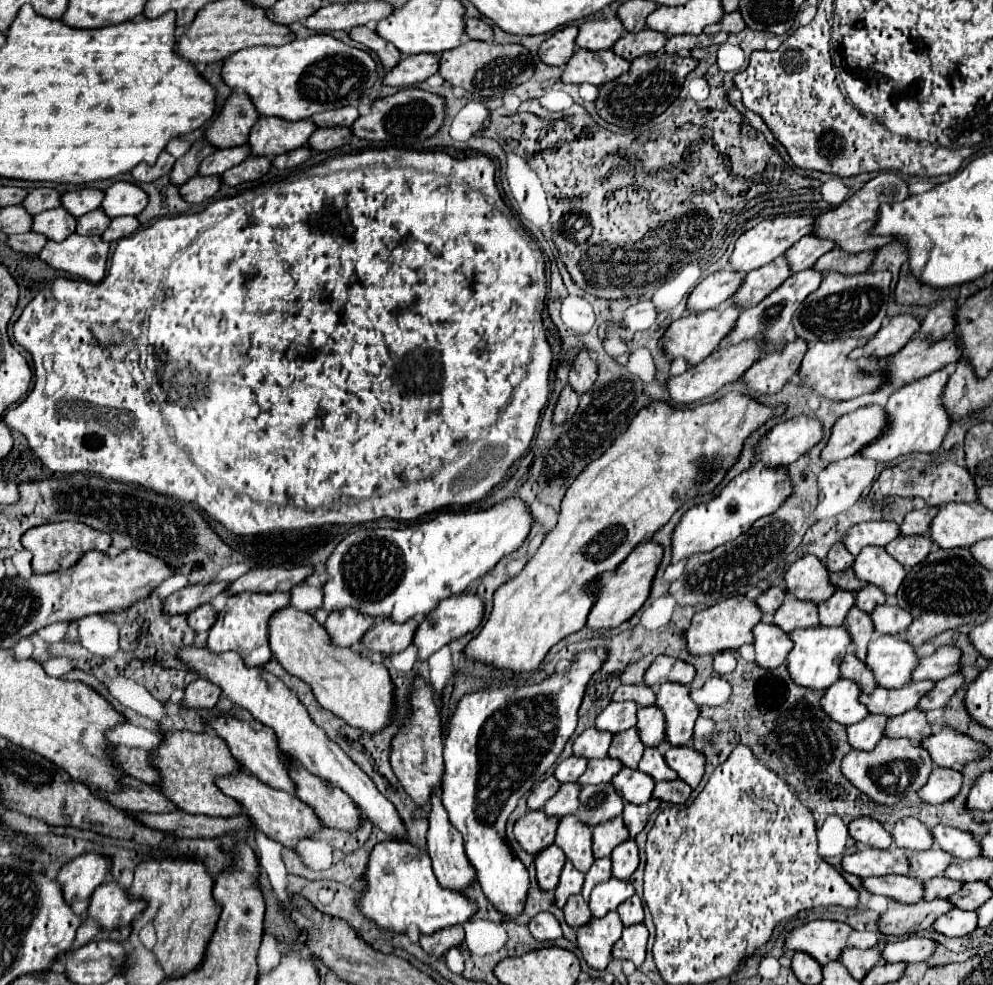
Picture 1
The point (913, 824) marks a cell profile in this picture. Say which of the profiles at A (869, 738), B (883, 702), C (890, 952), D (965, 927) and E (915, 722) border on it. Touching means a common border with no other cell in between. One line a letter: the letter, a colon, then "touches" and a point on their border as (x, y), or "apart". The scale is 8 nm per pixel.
A: apart
B: apart
C: apart
D: apart
E: apart

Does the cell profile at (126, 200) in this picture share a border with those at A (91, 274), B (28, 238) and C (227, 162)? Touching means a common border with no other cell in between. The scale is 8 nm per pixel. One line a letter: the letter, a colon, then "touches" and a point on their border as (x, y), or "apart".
A: apart
B: apart
C: apart

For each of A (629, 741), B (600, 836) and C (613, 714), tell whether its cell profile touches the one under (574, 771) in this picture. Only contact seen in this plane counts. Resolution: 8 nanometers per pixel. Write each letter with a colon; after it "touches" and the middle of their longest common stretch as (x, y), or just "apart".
A: apart
B: apart
C: apart

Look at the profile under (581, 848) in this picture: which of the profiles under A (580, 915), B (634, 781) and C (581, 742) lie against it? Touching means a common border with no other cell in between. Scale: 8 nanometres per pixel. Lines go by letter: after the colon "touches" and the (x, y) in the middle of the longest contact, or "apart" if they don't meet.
A: apart
B: apart
C: apart

